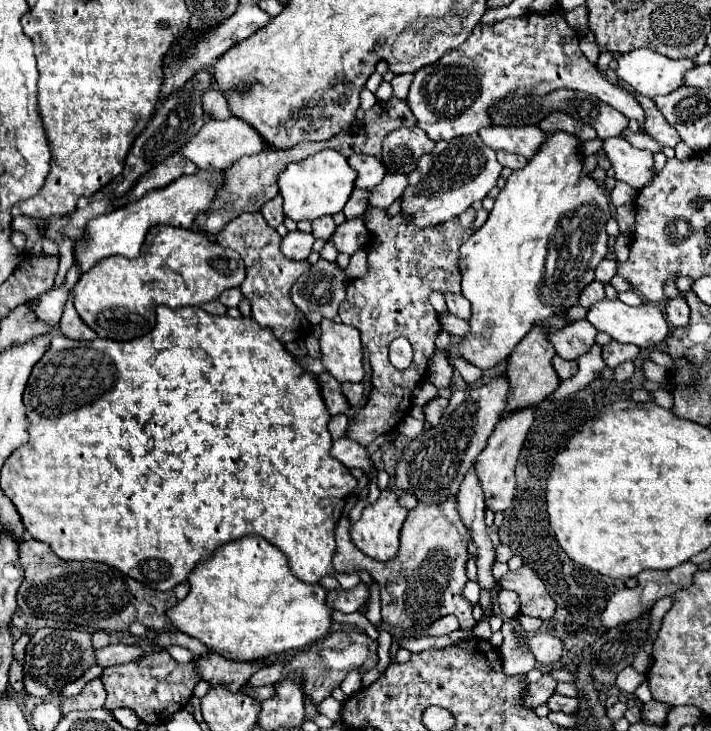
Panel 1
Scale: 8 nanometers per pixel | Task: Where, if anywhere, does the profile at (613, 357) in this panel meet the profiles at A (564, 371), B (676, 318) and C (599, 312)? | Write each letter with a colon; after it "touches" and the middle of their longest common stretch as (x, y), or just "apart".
A: apart
B: apart
C: touches (627, 343)

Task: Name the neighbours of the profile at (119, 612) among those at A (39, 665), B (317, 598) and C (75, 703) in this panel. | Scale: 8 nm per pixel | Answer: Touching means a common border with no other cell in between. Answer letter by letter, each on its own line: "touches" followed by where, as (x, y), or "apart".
A: touches (80, 629)
B: touches (176, 604)
C: apart

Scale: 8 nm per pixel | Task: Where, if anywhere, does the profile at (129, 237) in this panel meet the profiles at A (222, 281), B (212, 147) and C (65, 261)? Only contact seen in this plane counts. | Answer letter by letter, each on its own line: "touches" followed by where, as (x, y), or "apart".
A: touches (141, 245)
B: touches (209, 168)
C: touches (73, 251)

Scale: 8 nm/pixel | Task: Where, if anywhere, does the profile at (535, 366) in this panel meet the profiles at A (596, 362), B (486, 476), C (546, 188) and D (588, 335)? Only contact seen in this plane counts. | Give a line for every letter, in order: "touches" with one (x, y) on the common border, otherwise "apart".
A: touches (555, 389)
B: touches (517, 411)
C: touches (523, 339)
D: touches (551, 343)

